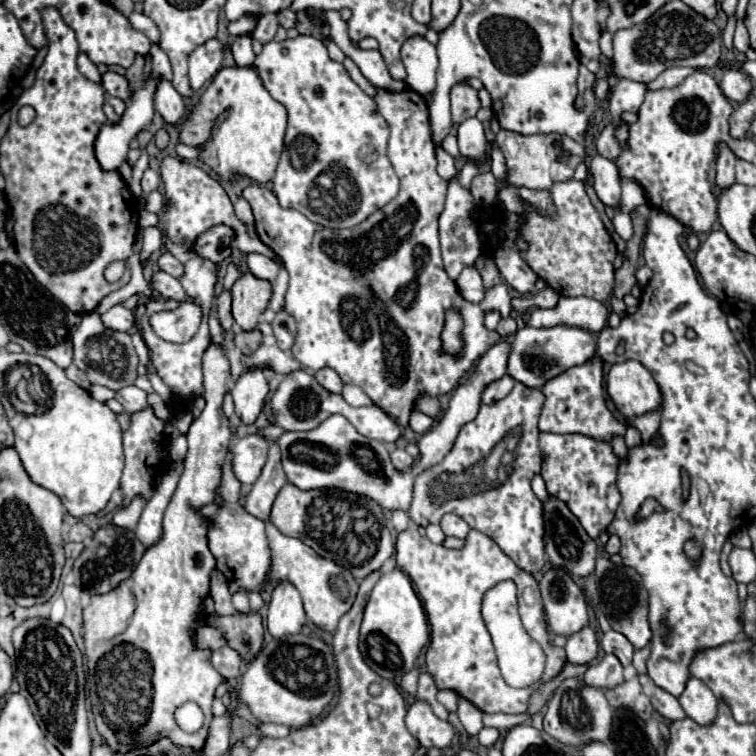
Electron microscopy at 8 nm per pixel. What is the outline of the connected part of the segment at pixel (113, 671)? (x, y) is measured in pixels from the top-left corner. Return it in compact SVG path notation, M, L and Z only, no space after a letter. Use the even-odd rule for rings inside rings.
M211 343L203 355L203 399L205 409L203 413L191 423L187 431L189 453L185 457L185 471L179 479L179 485L167 505L165 519L163 519L163 535L161 539L149 547L139 561L137 569L125 579L117 589L91 597L91 603L83 609L83 627L85 631L85 653L89 659L89 699L93 705L93 715L97 729L105 743L121 753L127 753L135 747L147 747L155 743L155 739L167 735L173 739L177 747L191 747L201 749L207 739L207 727L211 721L211 703L217 685L221 683L221 675L213 669L209 657L209 649L199 649L193 633L193 621L199 621L203 611L203 601L209 595L209 575L215 569L215 557L207 547L207 521L197 513L197 509L211 501L219 499L219 479L221 479L221 465L229 455L229 421L221 411L223 395L227 389L229 379L229 359L223 345ZM185 701L195 701L203 713L205 723L197 733L185 733L175 723L175 709Z

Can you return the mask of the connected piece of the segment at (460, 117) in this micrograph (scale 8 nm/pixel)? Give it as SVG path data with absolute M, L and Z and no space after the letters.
M457 83L451 89L451 115L453 115L453 123L461 123L469 117L473 117L477 113L477 109L481 107L477 91L473 87L469 87L467 83Z

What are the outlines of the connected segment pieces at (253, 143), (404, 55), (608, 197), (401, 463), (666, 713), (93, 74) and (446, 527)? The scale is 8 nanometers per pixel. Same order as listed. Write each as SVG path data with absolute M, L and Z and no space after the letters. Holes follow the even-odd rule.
M223 67L213 77L211 85L195 105L193 113L181 123L179 139L185 145L205 143L205 149L199 157L227 181L231 181L239 173L247 175L257 183L267 183L271 181L279 163L285 127L287 109L269 95L253 67ZM227 107L231 109L231 113L213 135L211 125L217 119L217 115ZM207 139L211 141L207 143Z
M409 37L401 47L401 59L407 69L407 83L413 91L427 95L435 89L437 53L425 37Z
M593 157L589 165L589 173L593 175L593 187L597 197L607 205L617 209L621 203L621 185L617 165L605 157Z
M395 449L391 453L391 463L395 465L395 469L401 471L401 469L407 469L413 463L413 457L405 449Z
M657 689L657 693L653 695L653 707L655 707L657 713L661 713L663 717L667 717L671 721L677 721L677 719L685 717L685 711L681 709L679 701L663 689Z
M79 53L79 57L77 57L77 67L79 67L79 71L81 71L87 79L91 79L91 81L95 81L95 83L101 83L101 75L99 75L95 63L89 61L89 57L85 57L85 53Z
M447 513L441 519L441 529L443 529L445 535L453 535L453 537L459 537L459 539L465 539L467 533L469 533L469 525L461 517L457 517L453 513Z

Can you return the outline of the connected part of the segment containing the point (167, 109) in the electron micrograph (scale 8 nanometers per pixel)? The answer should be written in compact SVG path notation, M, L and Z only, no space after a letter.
M161 79L155 91L155 109L169 125L179 125L185 117L185 101L167 79Z

